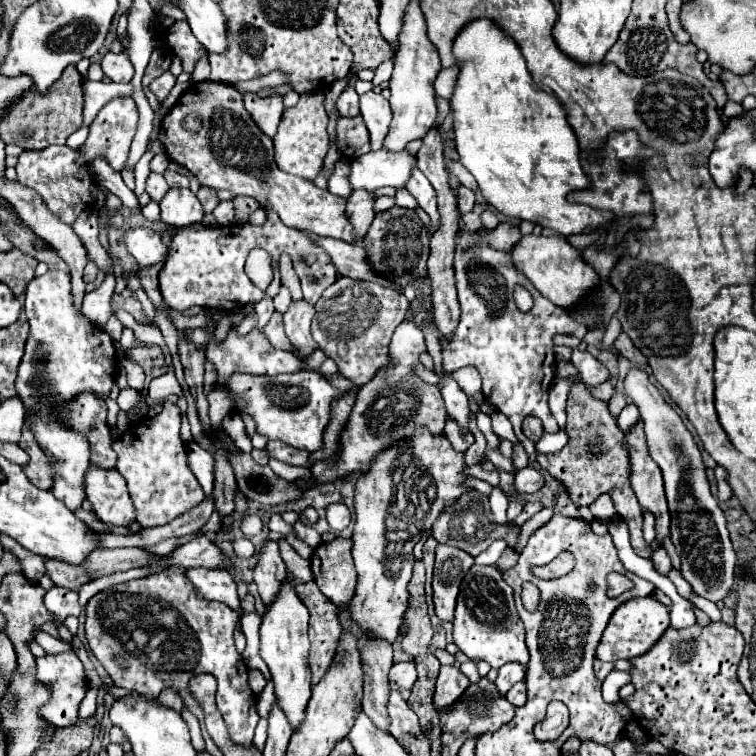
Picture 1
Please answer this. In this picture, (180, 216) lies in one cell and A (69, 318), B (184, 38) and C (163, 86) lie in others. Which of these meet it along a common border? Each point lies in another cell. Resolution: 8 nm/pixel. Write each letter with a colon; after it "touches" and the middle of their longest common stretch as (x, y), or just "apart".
A: apart
B: apart
C: apart

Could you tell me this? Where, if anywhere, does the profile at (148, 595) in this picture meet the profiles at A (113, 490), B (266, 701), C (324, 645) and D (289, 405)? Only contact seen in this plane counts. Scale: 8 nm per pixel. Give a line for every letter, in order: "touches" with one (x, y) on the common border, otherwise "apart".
A: apart
B: touches (256, 708)
C: apart
D: apart

